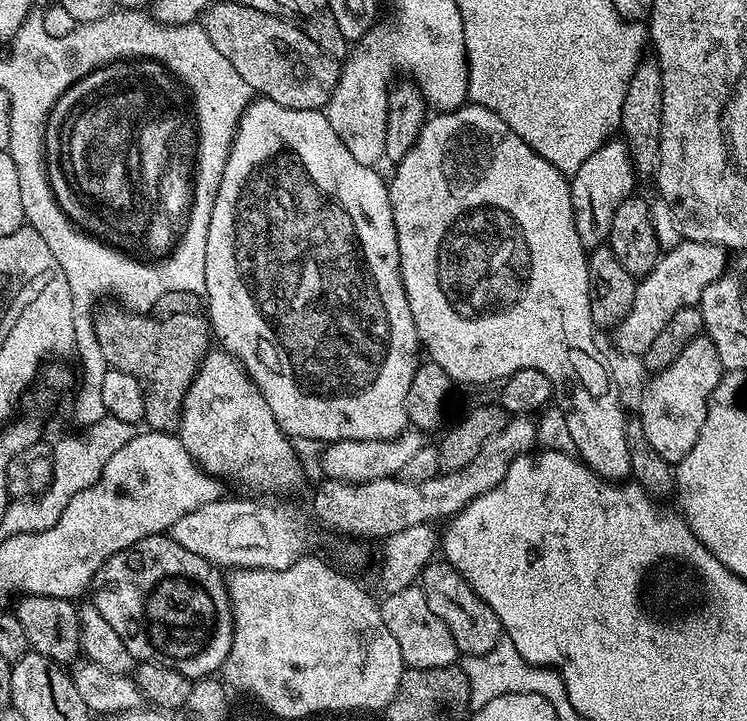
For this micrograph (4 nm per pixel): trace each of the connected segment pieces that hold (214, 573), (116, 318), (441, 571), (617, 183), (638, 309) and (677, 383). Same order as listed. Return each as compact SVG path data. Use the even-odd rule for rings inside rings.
M171 535L147 536L111 556L90 585L90 600L98 614L114 626L118 638L126 642L126 650L133 661L155 660L179 668L183 676L208 678L223 669L230 654L232 603L225 577L217 565L206 558L198 558L198 554L190 554L190 550L178 546Z
M112 304L106 305L97 314L96 321L90 324L94 344L104 355L101 356L103 363L114 370L122 370L122 374L138 378L144 395L143 423L151 431L175 433L186 390L210 351L208 343L213 343L211 327L200 312L161 318Z
M436 558L427 564L418 577L418 584L426 594L426 602L430 602L430 610L434 610L434 614L450 626L457 653L465 657L481 656L502 643L498 614L490 610L488 603L472 589L470 582L466 582L466 578L462 578L462 574L458 574L458 570L451 568L443 559Z
M610 138L601 148L594 150L576 173L571 176L572 209L578 238L585 250L601 247L610 234L610 222L614 222L614 210L623 202L625 196L633 191L638 181L638 173L632 164L628 146L623 139Z
M683 239L678 246L663 251L654 270L637 283L634 302L614 330L615 347L625 354L643 356L670 318L681 308L695 307L706 288L727 271L729 264L727 249L714 243Z
M701 334L688 343L686 350L682 350L682 354L678 354L678 358L670 362L666 370L651 377L648 389L640 396L638 418L642 422L642 430L646 434L646 439L650 441L650 446L654 446L654 450L658 450L658 454L662 454L662 458L666 458L668 464L679 464L682 458L686 458L686 454L690 454L690 450L694 450L694 442L698 442L698 434L702 434L702 422L706 422L708 400L725 371L714 342L707 334Z

